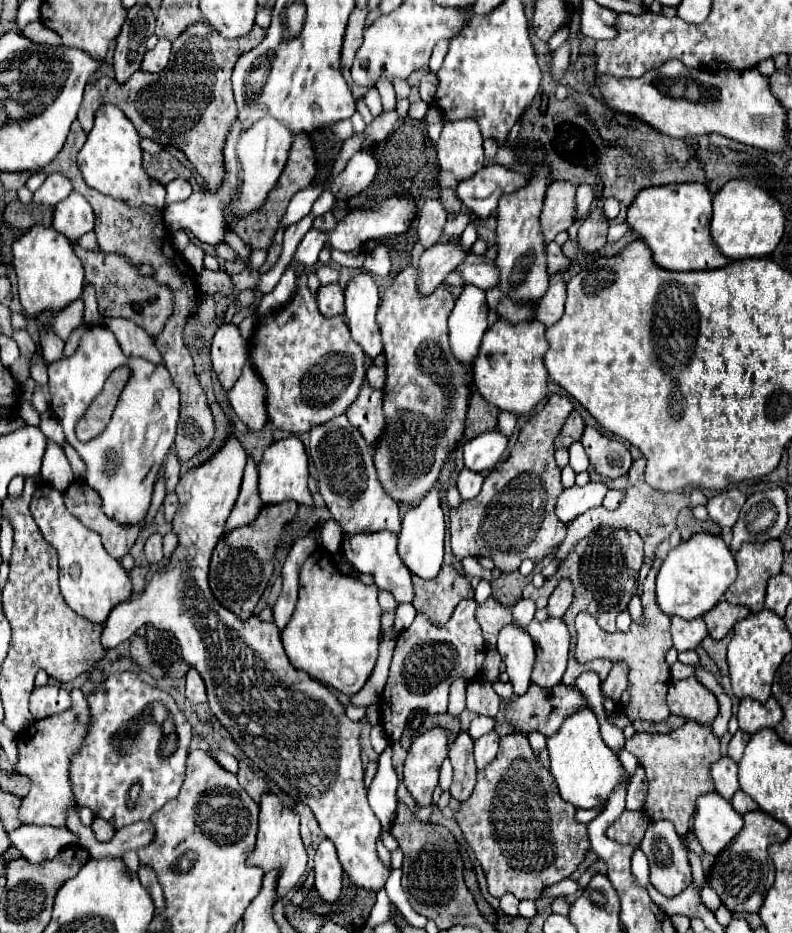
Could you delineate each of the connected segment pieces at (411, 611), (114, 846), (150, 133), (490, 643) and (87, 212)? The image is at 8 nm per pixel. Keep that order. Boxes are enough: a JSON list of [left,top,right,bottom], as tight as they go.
[[394,605,416,633],[66,809,154,857],[78,21,264,191],[476,595,512,649],[52,191,94,241]]

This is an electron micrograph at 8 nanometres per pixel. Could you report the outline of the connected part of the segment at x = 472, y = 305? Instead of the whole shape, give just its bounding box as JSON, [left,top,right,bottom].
[448,285,488,365]

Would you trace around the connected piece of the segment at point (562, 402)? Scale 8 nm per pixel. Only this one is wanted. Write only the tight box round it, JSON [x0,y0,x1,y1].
[450,393,572,573]

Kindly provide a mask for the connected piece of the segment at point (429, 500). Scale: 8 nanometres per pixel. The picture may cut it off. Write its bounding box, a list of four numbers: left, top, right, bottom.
[398,457,454,579]

